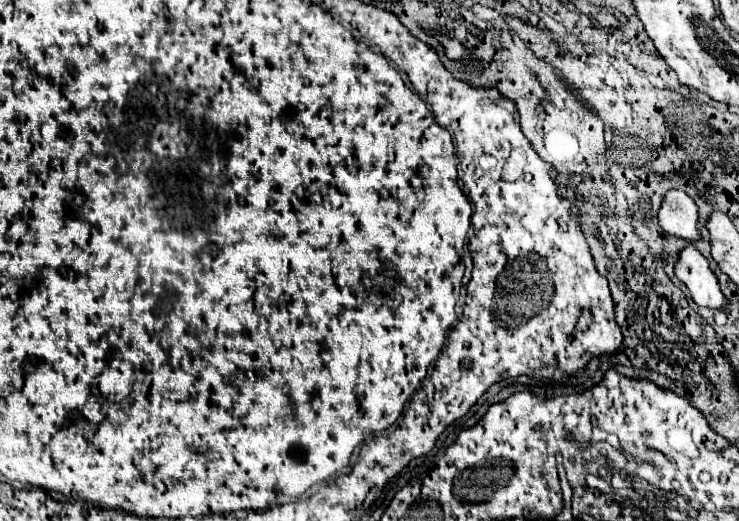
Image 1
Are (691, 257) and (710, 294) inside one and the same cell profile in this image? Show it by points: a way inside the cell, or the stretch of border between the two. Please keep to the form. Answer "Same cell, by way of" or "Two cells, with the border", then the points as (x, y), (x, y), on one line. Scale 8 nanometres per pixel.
Same cell, by way of (703, 276)

